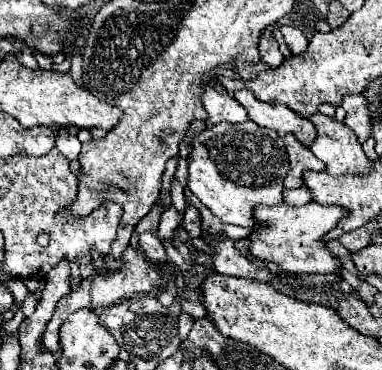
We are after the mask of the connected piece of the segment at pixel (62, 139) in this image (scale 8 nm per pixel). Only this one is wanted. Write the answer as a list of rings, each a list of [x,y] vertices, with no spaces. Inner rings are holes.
[[[59,133],[57,137],[57,149],[71,161],[79,159],[79,151],[81,151],[81,141],[69,133]]]

